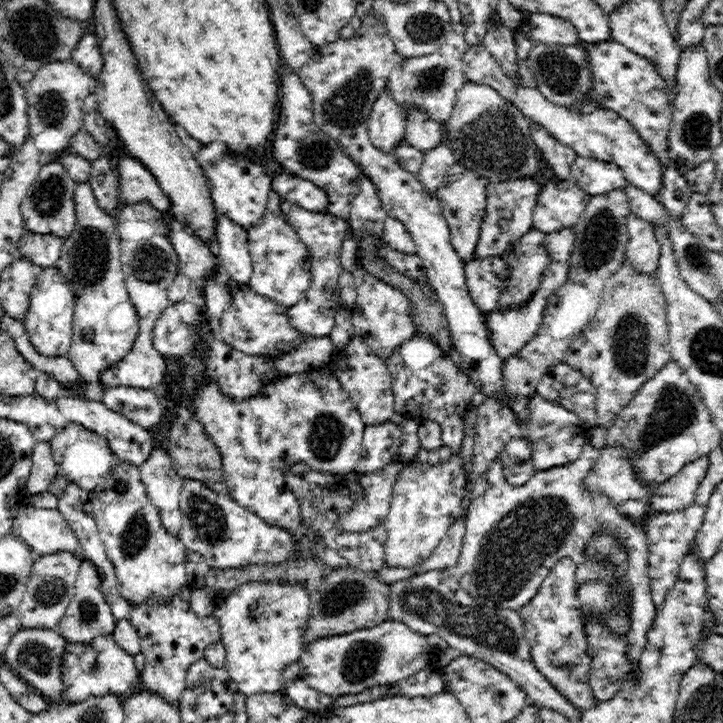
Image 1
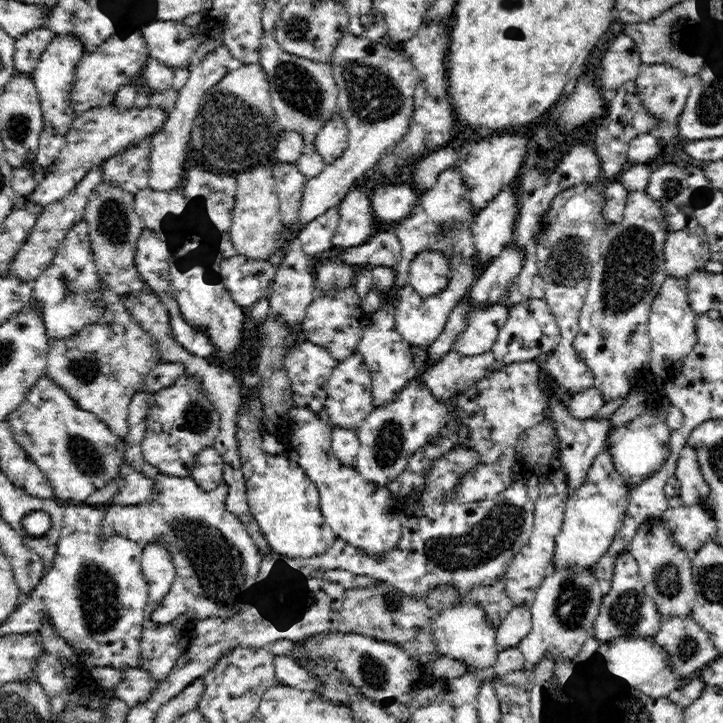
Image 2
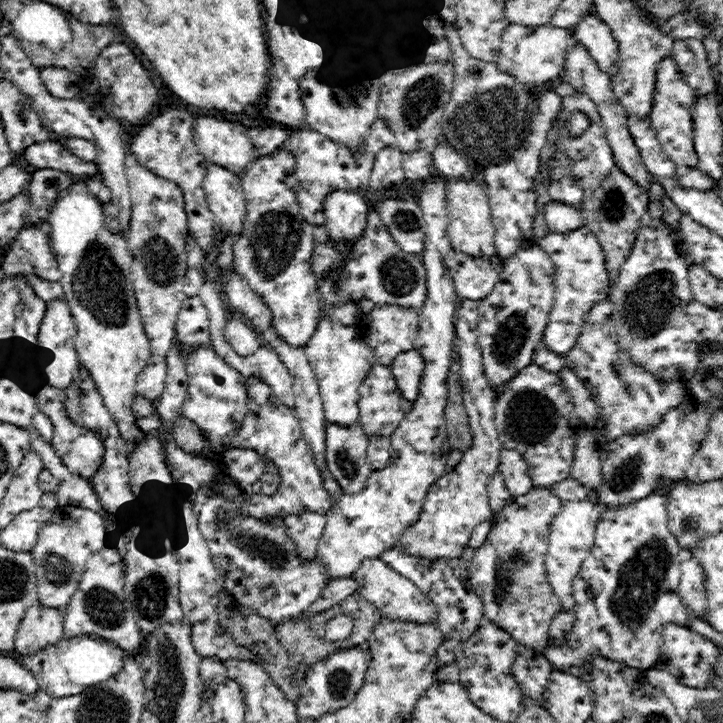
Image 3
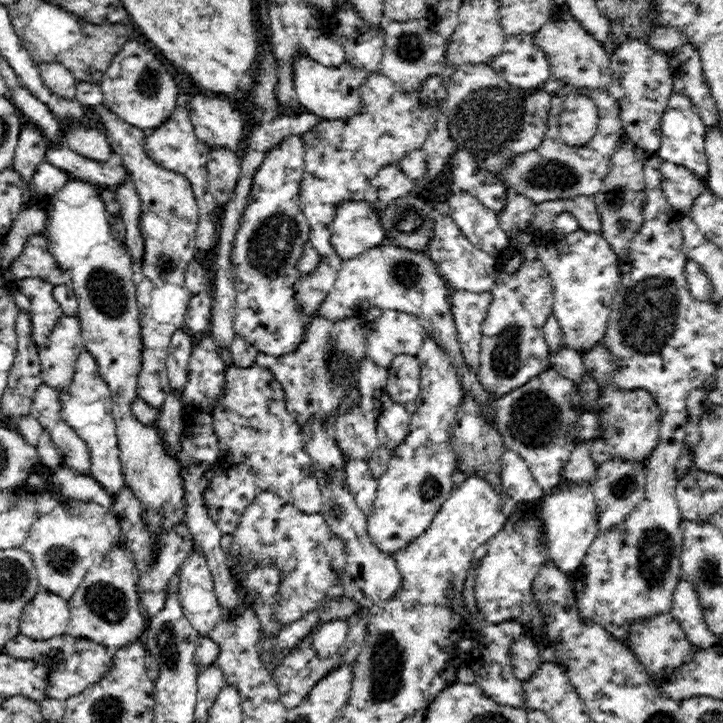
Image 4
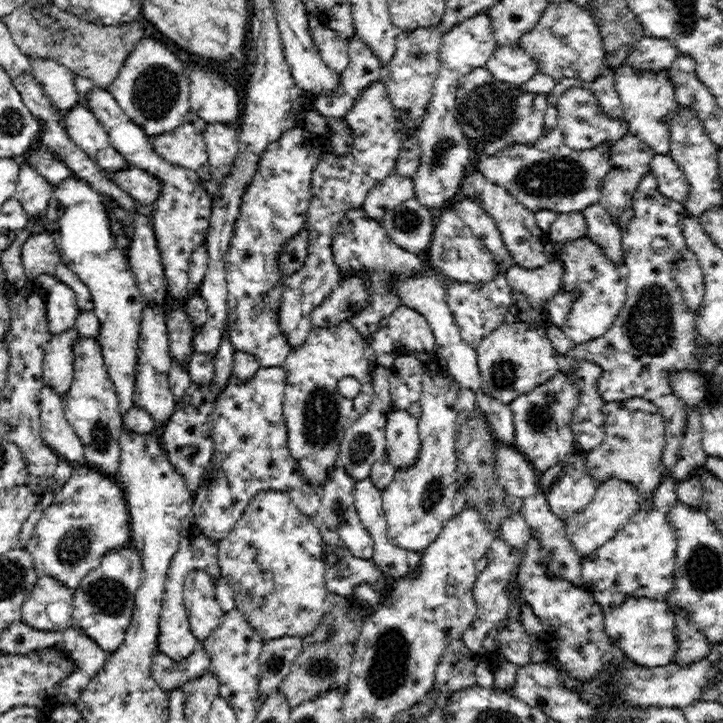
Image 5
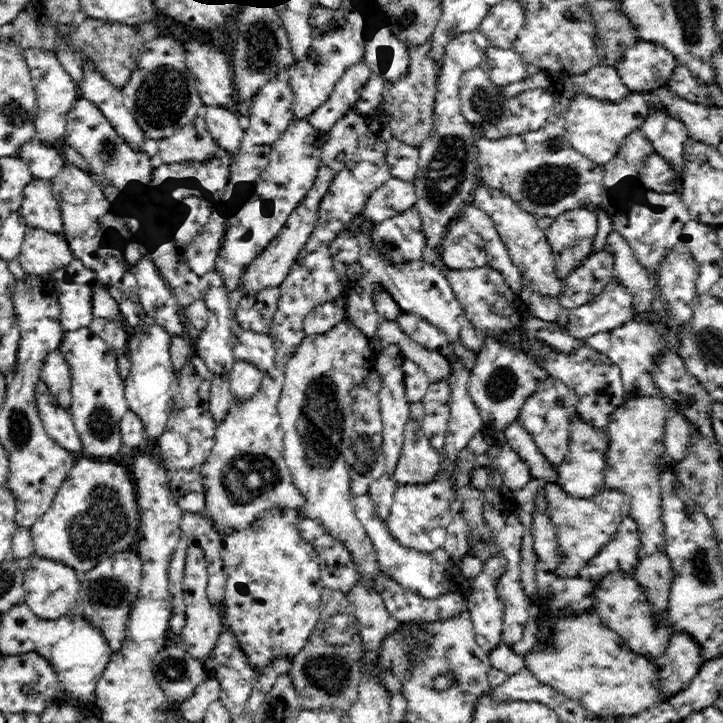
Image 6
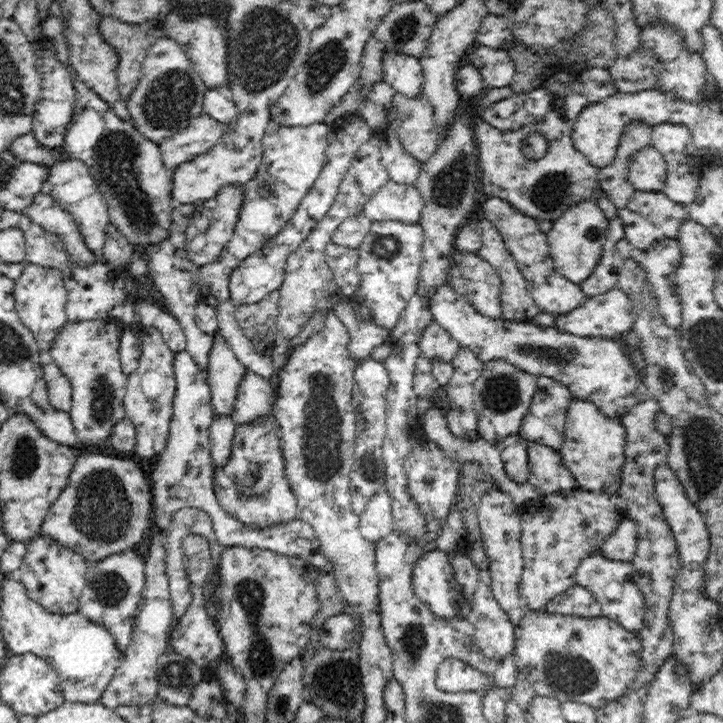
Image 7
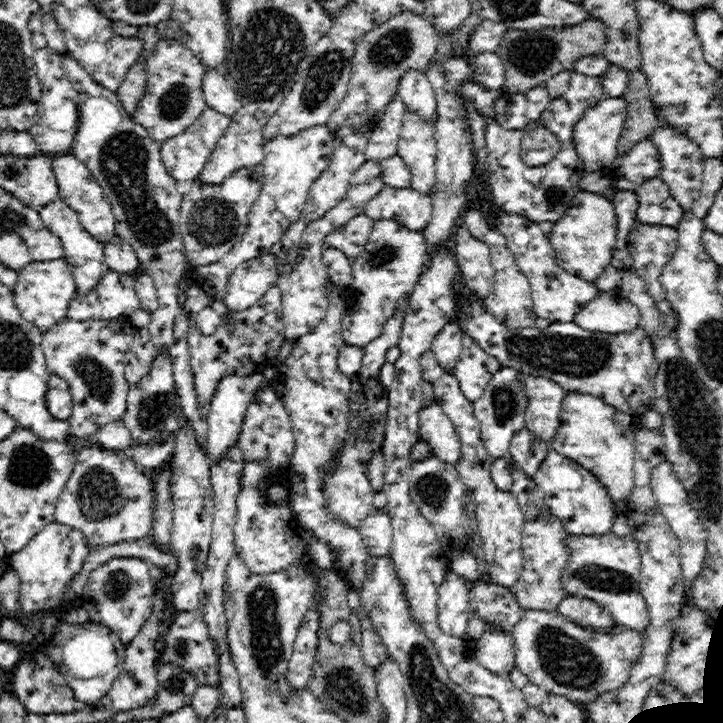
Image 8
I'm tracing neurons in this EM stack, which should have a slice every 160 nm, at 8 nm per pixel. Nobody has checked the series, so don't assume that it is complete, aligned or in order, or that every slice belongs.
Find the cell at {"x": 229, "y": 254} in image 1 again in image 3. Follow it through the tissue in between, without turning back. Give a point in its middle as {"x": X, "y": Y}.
{"x": 224, "y": 191}

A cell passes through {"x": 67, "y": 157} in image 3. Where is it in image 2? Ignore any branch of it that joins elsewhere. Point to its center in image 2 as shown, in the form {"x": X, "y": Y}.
{"x": 713, "y": 150}

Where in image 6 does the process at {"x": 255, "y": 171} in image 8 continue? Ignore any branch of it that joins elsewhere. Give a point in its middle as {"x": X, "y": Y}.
{"x": 202, "y": 251}

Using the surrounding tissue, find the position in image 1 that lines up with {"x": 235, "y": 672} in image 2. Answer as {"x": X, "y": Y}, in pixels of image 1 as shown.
{"x": 487, "y": 672}

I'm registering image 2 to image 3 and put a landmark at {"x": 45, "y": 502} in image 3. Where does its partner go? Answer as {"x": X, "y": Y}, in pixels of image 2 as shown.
{"x": 677, "y": 502}

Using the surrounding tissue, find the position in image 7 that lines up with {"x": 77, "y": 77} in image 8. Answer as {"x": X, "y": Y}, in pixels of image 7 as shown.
{"x": 77, "y": 77}

